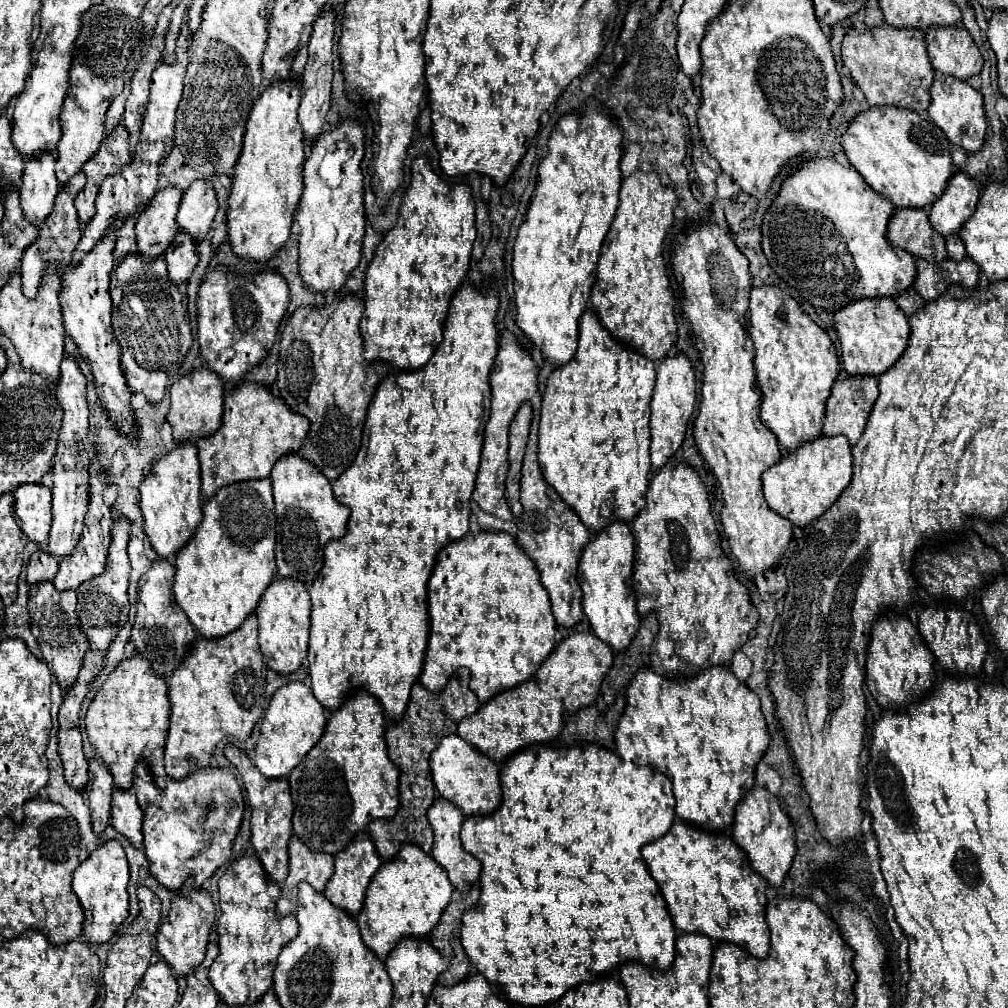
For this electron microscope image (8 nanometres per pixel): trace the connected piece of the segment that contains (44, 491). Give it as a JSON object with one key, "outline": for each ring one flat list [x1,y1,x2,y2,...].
{"outline":[[22,485,14,491,14,515,20,531,42,545,48,541,52,525,52,493,44,485]]}

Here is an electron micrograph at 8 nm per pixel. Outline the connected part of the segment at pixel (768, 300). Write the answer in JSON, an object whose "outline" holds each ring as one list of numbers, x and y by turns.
{"outline":[[754,285,750,291,750,311,748,311,748,333,756,347,756,377,758,387,762,391,762,405,760,405,760,421,778,437,778,443,790,451,800,443,812,441,822,435,824,423,824,409,830,389,838,377,838,355,836,349,822,327,818,327,802,309,800,305,776,285]]}

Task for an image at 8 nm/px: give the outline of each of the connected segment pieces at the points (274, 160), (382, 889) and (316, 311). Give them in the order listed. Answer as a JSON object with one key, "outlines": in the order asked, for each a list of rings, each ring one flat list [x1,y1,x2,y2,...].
{"outlines":[[[288,79,272,83,248,117,244,147,234,167,234,183,228,197,228,245,244,261,268,261,290,237,294,213,302,195,304,135,296,119,300,89]],[[402,847,398,859,394,859,394,863,384,863,368,887,364,909,358,915,364,945,380,961,386,961,388,953,400,939,422,939,430,935,434,925,440,921,442,911,450,903,452,891,454,887,446,879,446,871,442,871,430,855,416,847]],[[348,293,340,295,340,299,324,307,304,307,302,311,296,311,290,317,290,321,286,323,282,331,282,341,280,341,276,387,280,391,282,401,294,413,304,415,310,421,306,443,302,443,302,449,298,451,298,455,302,455,302,459,310,461,314,467,318,467,330,481,336,481,336,477,340,477,352,465,360,449,360,437,362,437,368,405,374,397,378,383,390,373,388,365,384,363,370,365,362,357,364,341,358,327,362,311,364,311,364,303,358,297]]]}

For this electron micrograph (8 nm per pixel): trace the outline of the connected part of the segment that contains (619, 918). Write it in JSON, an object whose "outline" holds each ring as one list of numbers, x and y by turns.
{"outline":[[536,743,534,747,528,747,526,751,514,753,502,767,502,803,498,811,490,815,476,815,468,817,462,825,462,845,464,849,474,855,482,863,482,875,480,875,480,899,478,905,466,911,462,917,460,927,460,941,462,947,470,959,470,963,476,967,478,973,490,983,494,995,498,999,518,1003,524,1007,542,1007,546,1003,552,1003,560,999,570,987,594,981,598,975,604,977,612,973,618,965,624,965,628,961,638,961,642,965,654,967,658,971,668,971,676,957,676,929,672,923,672,917,666,909,666,901,662,899,662,893,654,879,648,873,648,867,642,859,640,849,670,831,676,813,674,813,674,795,672,795,672,783,668,777,664,777,660,771,654,771,652,767,634,767,634,769,620,769,622,759,618,759,616,753,610,753,602,747,582,747,576,745,566,751,566,747,556,749,548,745]]}

